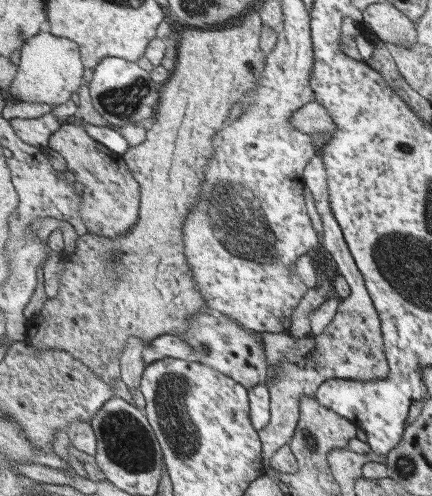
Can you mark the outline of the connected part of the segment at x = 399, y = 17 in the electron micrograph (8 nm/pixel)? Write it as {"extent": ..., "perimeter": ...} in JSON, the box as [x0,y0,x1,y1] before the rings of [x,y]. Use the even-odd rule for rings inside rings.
{"extent":[356,1,416,47],"perimeter":[[[389,1],[368,4],[358,12],[356,19],[375,34],[383,43],[409,47],[415,43],[416,26]]]}

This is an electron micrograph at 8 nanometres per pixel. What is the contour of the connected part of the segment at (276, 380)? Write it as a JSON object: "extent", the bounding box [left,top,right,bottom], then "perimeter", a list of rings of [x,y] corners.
{"extent":[259,154,388,468],"perimeter":[[[317,154],[305,169],[305,188],[313,192],[318,211],[325,223],[324,234],[321,235],[321,247],[331,254],[335,262],[336,272],[344,277],[349,286],[349,295],[342,299],[337,317],[323,334],[313,338],[296,338],[291,332],[265,332],[263,343],[268,356],[270,368],[275,367],[278,374],[266,383],[270,387],[271,422],[259,431],[264,443],[264,468],[272,467],[272,458],[278,450],[291,442],[300,424],[300,398],[315,395],[326,380],[349,379],[361,382],[385,378],[388,361],[384,354],[384,339],[380,329],[380,318],[375,304],[368,293],[363,275],[352,258],[345,242],[344,231],[336,219],[332,209],[328,188],[328,170],[324,159]]]}

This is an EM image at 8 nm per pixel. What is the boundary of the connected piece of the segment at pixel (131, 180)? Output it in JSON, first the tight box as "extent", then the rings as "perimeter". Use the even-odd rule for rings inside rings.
{"extent":[48,118,142,239],"perimeter":[[[79,118],[74,122],[67,121],[53,133],[48,148],[60,152],[67,159],[69,170],[73,170],[71,178],[77,176],[77,183],[83,185],[85,202],[80,213],[91,233],[114,239],[135,228],[140,220],[142,192],[124,155],[113,152],[93,138],[85,128],[85,122]]]}

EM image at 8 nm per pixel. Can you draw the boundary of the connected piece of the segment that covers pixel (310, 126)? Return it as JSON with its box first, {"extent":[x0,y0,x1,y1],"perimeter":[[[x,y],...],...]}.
{"extent":[289,102,336,136],"perimeter":[[[317,102],[303,106],[298,112],[295,112],[295,116],[291,116],[289,123],[296,130],[314,134],[315,136],[322,132],[328,132],[333,136],[336,131],[333,117],[329,115],[327,108]]]}

